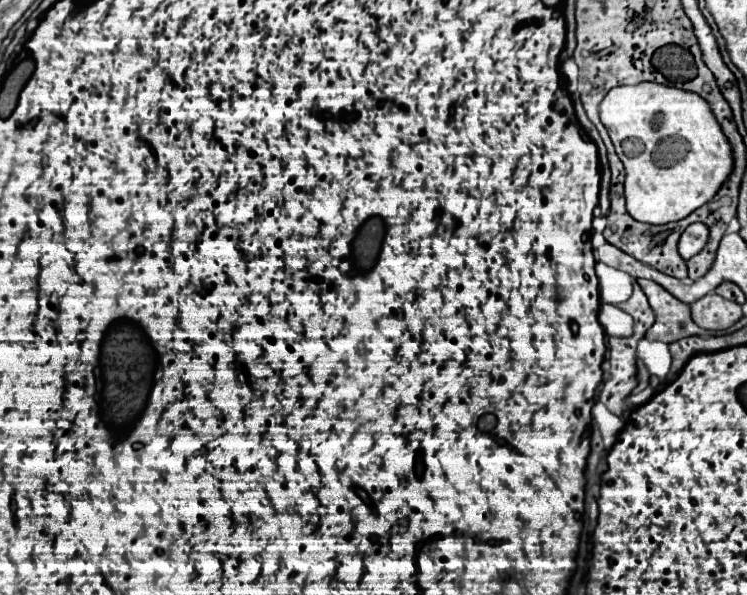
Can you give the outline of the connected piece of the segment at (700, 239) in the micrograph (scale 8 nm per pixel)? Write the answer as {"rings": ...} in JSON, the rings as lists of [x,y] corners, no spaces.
{"rings":[[[691,224],[687,226],[687,230],[681,234],[679,238],[679,254],[683,260],[689,260],[691,256],[695,256],[705,244],[707,244],[707,226],[703,224]]]}

